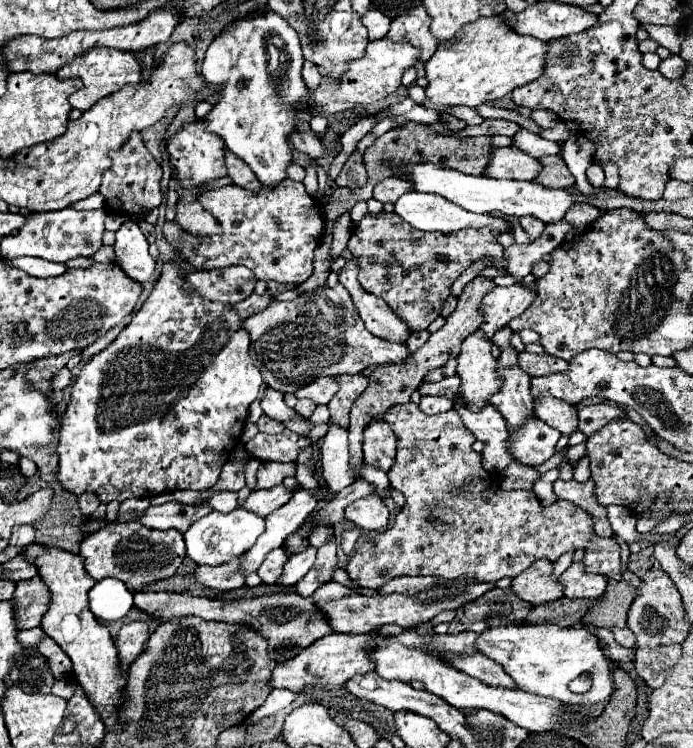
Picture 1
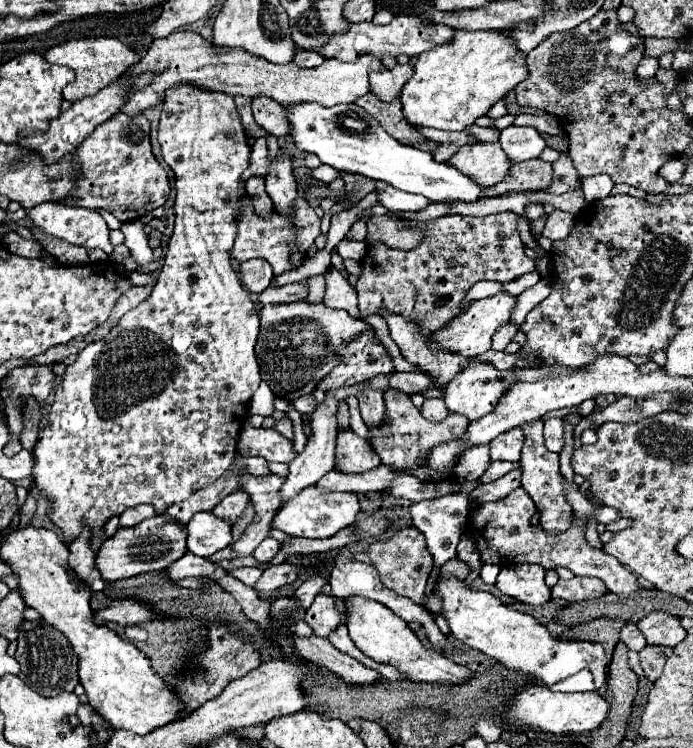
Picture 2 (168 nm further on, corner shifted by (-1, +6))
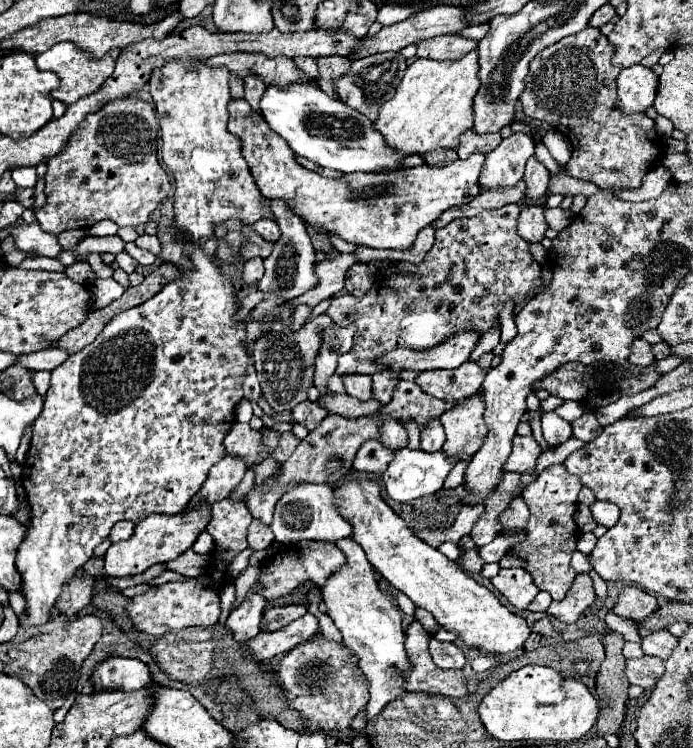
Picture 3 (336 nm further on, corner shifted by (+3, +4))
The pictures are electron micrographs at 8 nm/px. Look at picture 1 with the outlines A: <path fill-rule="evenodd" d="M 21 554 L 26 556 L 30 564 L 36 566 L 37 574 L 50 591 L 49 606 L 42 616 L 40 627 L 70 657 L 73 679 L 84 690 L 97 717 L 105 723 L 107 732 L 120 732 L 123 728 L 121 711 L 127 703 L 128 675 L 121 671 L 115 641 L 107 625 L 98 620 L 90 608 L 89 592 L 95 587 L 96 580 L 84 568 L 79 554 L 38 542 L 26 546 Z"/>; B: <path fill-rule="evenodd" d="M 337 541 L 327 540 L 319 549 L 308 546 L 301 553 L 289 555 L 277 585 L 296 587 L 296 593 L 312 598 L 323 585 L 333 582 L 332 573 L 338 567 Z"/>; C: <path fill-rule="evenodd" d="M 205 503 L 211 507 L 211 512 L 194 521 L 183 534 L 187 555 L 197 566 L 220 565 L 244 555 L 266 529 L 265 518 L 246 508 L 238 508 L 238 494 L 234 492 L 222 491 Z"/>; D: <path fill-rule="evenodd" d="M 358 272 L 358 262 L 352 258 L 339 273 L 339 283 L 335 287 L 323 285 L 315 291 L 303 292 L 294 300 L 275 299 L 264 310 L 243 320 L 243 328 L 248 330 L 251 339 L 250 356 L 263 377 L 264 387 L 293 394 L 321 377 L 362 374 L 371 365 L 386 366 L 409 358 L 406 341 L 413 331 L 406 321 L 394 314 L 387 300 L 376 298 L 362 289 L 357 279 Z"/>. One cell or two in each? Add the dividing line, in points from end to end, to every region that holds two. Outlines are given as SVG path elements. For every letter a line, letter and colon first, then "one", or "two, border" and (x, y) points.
A: one
B: two, border (317, 550), (313, 564), (295, 586)
C: two, border (237, 508), (229, 512), (211, 510)
D: two, border (339, 281), (346, 289), (361, 320), (371, 332), (381, 338), (405, 344)

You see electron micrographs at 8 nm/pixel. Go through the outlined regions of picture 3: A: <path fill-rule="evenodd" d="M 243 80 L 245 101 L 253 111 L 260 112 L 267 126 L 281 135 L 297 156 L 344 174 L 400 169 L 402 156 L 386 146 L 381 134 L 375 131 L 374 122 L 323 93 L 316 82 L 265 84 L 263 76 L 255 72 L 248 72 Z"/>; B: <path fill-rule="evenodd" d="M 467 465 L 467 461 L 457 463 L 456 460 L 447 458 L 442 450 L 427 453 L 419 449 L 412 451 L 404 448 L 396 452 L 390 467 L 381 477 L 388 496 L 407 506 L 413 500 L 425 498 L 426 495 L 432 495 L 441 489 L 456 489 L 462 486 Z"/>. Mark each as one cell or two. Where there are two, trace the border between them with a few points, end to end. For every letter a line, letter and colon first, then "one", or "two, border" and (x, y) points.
A: two, border (268, 84), (259, 96), (258, 109), (260, 111)
B: two, border (457, 463), (444, 478), (442, 488)

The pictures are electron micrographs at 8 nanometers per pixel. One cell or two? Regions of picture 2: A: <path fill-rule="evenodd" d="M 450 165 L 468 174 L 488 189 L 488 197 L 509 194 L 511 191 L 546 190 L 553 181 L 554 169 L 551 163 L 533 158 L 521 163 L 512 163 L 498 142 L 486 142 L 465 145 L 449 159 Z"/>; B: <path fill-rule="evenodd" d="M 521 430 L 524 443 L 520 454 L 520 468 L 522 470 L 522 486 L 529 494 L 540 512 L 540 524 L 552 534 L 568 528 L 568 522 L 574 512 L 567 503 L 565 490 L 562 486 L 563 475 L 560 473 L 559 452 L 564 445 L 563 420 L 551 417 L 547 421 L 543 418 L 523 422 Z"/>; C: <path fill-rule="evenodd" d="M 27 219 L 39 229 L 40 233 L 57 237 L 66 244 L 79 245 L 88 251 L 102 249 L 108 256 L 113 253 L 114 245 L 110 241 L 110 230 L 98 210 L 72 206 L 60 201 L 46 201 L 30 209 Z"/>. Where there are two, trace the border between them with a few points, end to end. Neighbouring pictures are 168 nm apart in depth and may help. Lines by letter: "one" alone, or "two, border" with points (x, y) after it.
A: two, border (514, 164), (504, 178), (488, 189)
B: two, border (544, 421), (542, 430), (543, 444), (549, 450), (558, 454)
C: one

